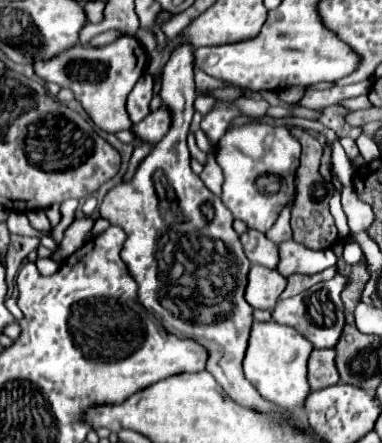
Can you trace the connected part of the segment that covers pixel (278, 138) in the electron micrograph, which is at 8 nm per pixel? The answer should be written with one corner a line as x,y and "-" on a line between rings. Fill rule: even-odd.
248,124
240,128
230,128
216,144
216,162
224,172
224,188
222,188
224,206
234,214
234,218
244,220
250,228
266,232
278,218
282,206
294,194
298,158
300,158
300,142
294,140
294,136
284,126
-
262,174
276,174
284,178
276,194
258,190
256,180

